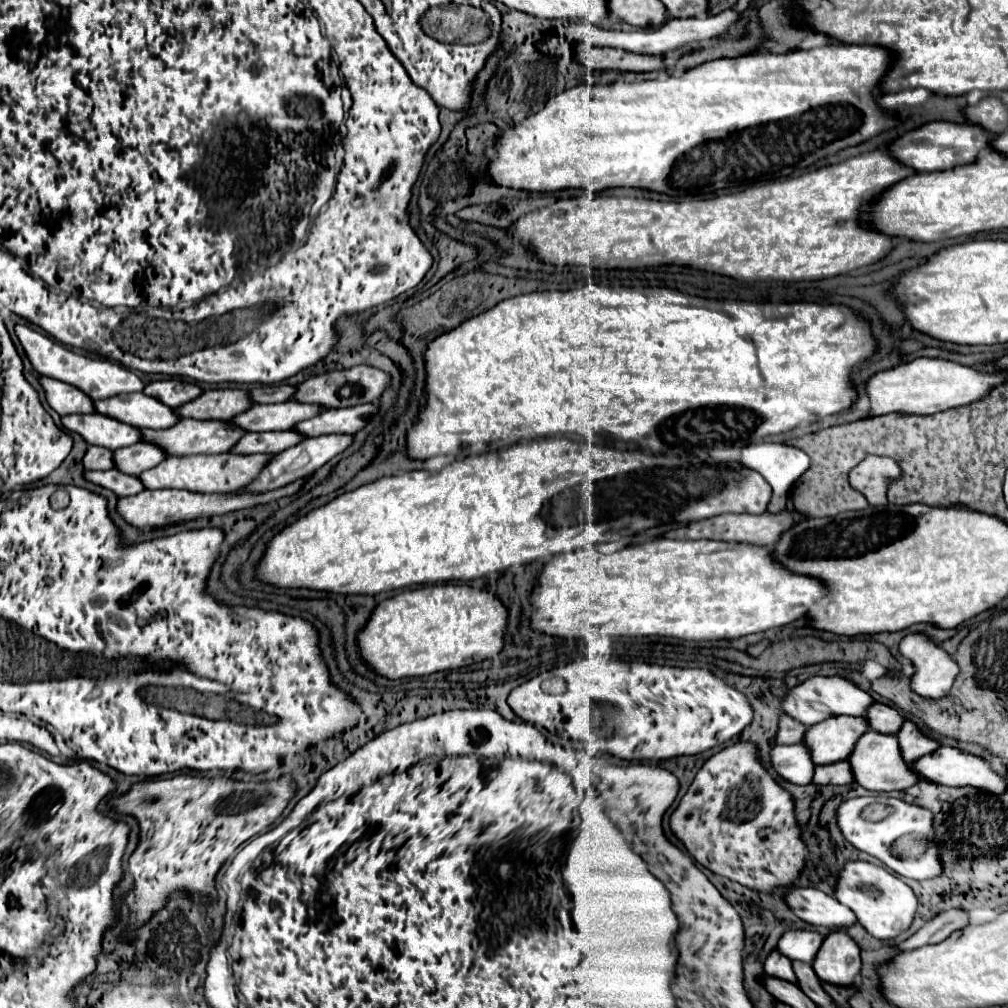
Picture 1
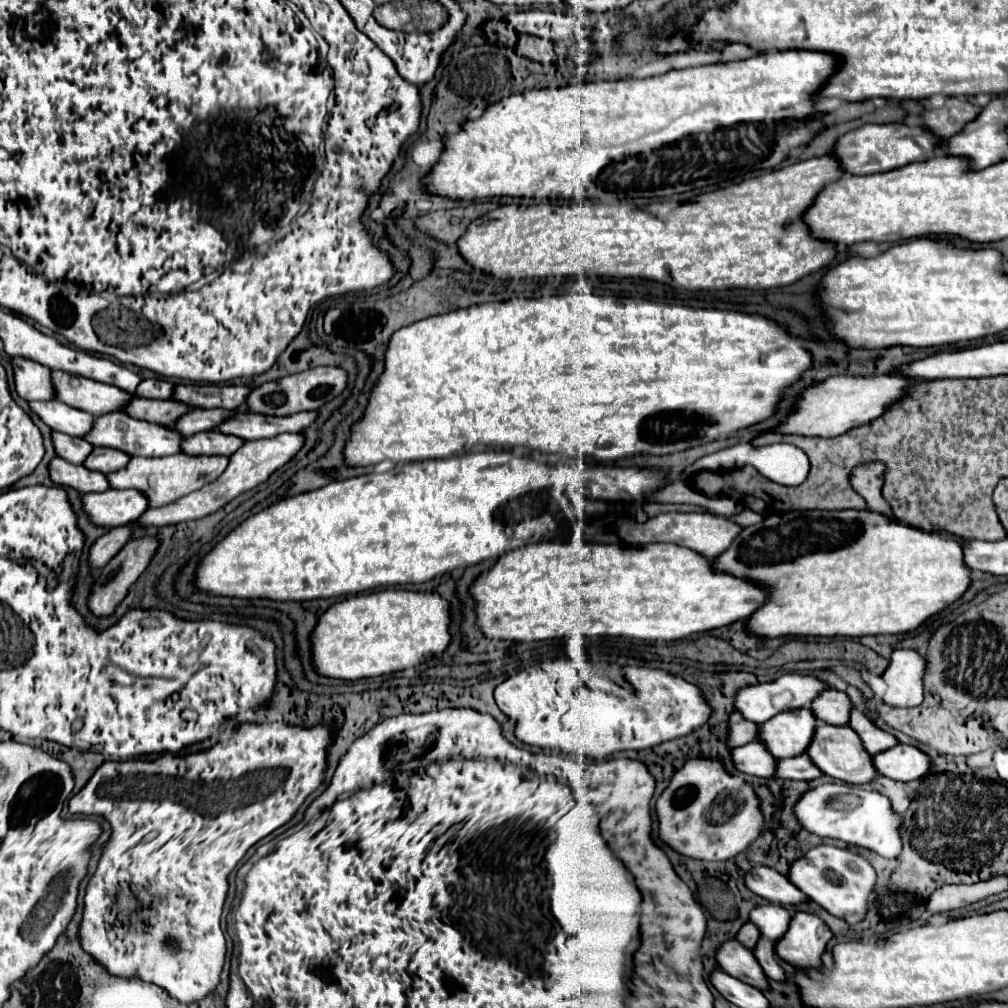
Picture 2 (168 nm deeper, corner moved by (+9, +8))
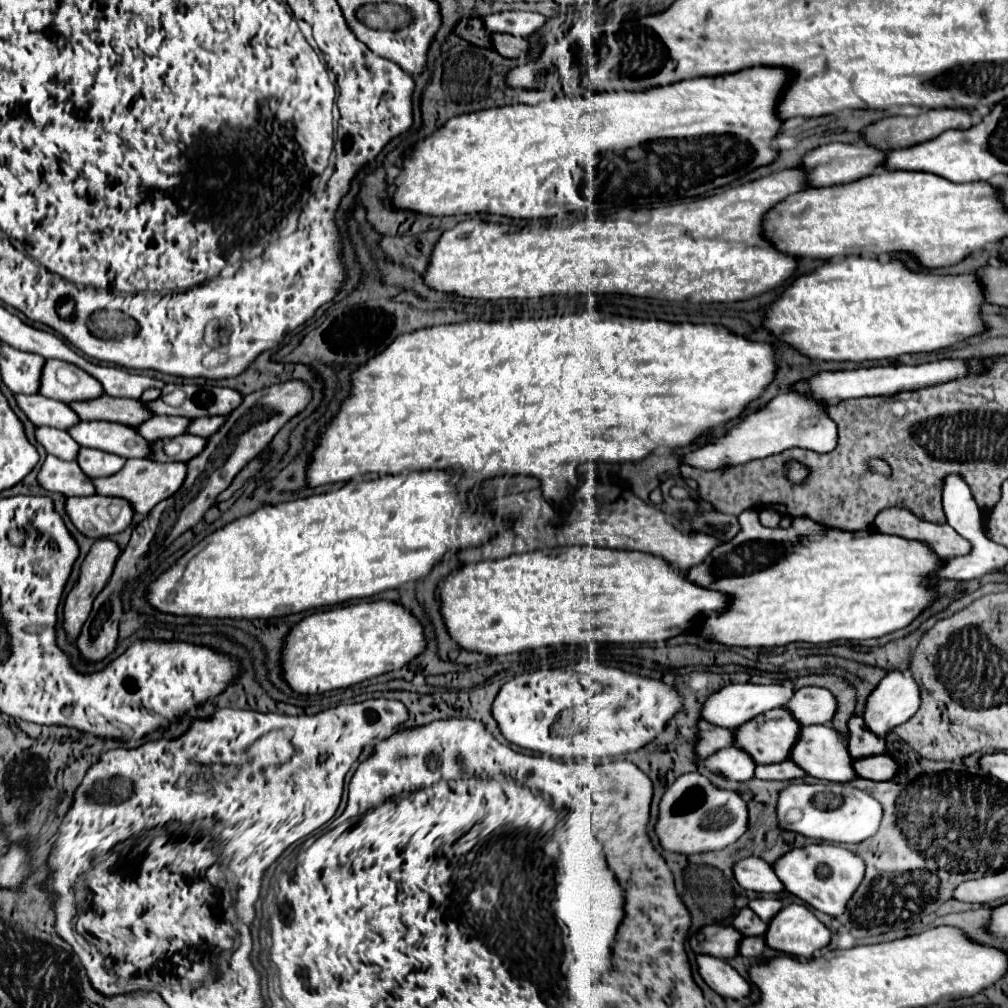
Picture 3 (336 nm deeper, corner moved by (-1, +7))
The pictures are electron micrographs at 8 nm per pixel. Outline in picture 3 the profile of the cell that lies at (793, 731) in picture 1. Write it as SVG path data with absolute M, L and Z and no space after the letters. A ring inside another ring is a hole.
M705 720L697 722L697 728L699 728L697 756L701 756L701 758L707 758L707 756L715 754L717 750L721 750L721 748L725 748L729 744L735 744L735 738L733 738L731 730L707 724Z

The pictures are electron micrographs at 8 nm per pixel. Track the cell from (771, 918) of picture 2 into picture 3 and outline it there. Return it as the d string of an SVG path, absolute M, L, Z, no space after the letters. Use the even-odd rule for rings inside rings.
M755 898L749 902L749 908L765 922L769 922L769 918L783 908L783 902L781 900L775 900L775 898Z

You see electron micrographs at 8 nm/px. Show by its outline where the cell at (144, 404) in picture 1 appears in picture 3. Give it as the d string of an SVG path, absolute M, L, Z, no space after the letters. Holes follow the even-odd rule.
M47 360L41 372L41 394L59 402L73 402L73 400L91 400L103 394L101 384L81 372L75 364L63 360Z

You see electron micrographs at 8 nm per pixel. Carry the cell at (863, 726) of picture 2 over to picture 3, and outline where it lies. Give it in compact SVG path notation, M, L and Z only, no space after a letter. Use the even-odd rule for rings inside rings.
M853 716L849 720L849 754L851 758L863 758L863 756L871 756L871 754L883 754L885 752L885 742L881 742L881 738L877 738L861 720L861 716Z

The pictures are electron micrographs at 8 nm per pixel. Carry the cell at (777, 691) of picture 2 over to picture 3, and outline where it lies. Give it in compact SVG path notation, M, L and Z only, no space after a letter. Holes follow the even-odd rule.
M727 684L721 690L713 692L713 696L709 696L709 700L705 700L705 704L701 706L701 720L733 730L741 724L745 724L747 720L751 720L753 716L759 716L767 710L785 706L787 700L791 698L793 690L789 686L783 684L769 684L769 686L761 686L761 684Z

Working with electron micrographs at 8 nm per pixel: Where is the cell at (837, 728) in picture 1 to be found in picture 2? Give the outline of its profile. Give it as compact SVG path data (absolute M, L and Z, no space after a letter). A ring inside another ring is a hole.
M811 709L783 711L761 725L759 739L777 757L797 757L807 751L811 735L815 735L817 719Z

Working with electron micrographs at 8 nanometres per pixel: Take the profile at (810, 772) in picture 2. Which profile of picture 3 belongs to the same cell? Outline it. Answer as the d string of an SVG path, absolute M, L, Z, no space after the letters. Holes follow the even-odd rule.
M791 760L773 764L773 766L757 766L757 772L755 772L755 778L763 778L763 780L793 780L803 776L807 774Z

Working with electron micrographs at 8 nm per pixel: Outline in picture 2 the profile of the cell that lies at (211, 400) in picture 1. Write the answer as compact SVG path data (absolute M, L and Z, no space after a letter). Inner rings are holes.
M135 397L125 409L125 413L135 419L143 419L159 425L175 425L179 417L191 411L195 411L195 407L187 407L187 403L175 403L175 399L153 401L153 399L141 399L141 397Z

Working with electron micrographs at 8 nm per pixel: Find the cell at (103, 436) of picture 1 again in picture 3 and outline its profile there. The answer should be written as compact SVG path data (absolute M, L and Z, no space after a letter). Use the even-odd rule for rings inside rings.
M15 394L15 400L17 406L35 426L51 426L67 430L79 422L79 416L75 416L65 402L49 400L41 394Z

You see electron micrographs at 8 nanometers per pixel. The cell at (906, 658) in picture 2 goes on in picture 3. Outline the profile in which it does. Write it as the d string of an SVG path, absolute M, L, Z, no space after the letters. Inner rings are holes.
M889 672L867 696L863 720L879 738L885 738L895 726L907 722L919 708L921 696L917 682L903 672Z

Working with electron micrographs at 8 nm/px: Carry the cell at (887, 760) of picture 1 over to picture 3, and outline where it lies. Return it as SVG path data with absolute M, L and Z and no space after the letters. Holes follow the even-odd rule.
M803 726L801 740L793 744L789 758L819 780L849 782L855 778L853 758L831 726Z

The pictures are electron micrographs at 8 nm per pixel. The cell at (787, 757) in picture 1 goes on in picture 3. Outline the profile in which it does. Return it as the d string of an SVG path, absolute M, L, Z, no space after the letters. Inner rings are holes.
M729 746L719 750L717 754L705 758L705 768L713 774L721 774L727 780L735 780L735 782L745 782L749 778L753 778L753 770L755 770L755 762L753 758L743 752L737 746Z

